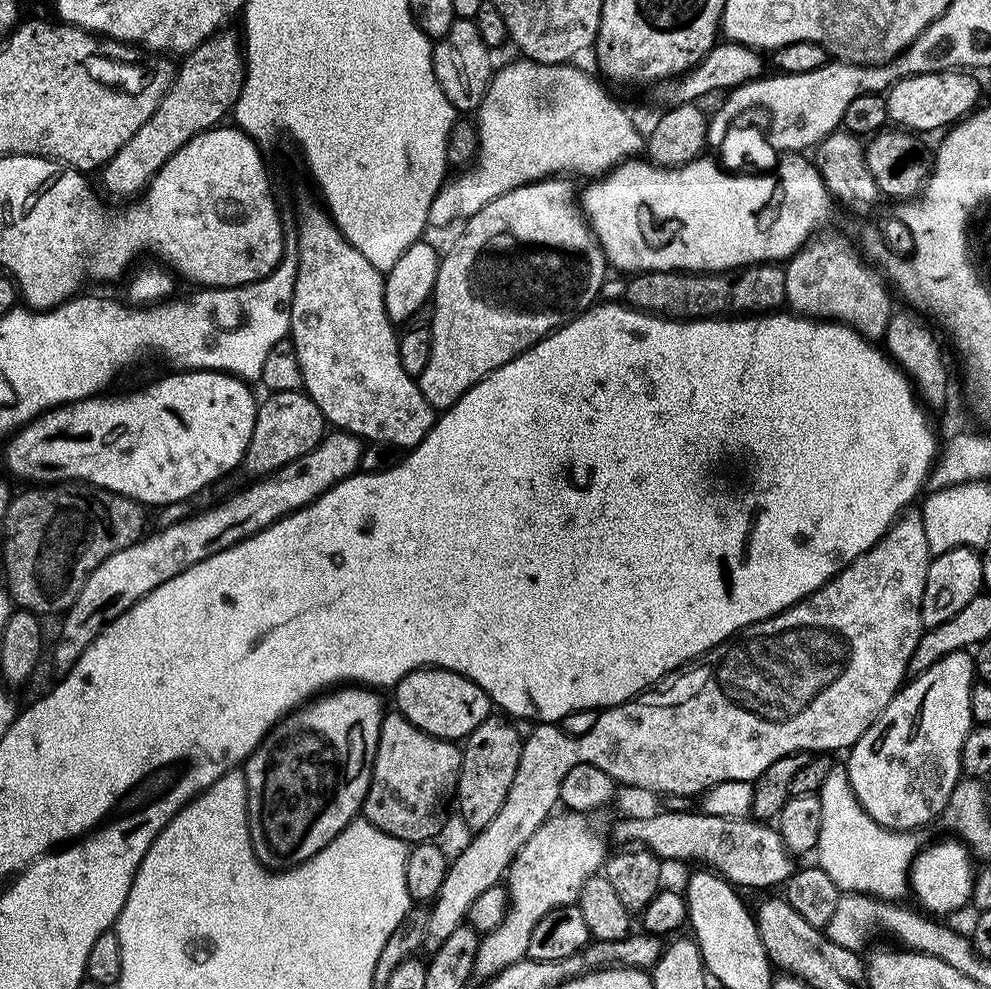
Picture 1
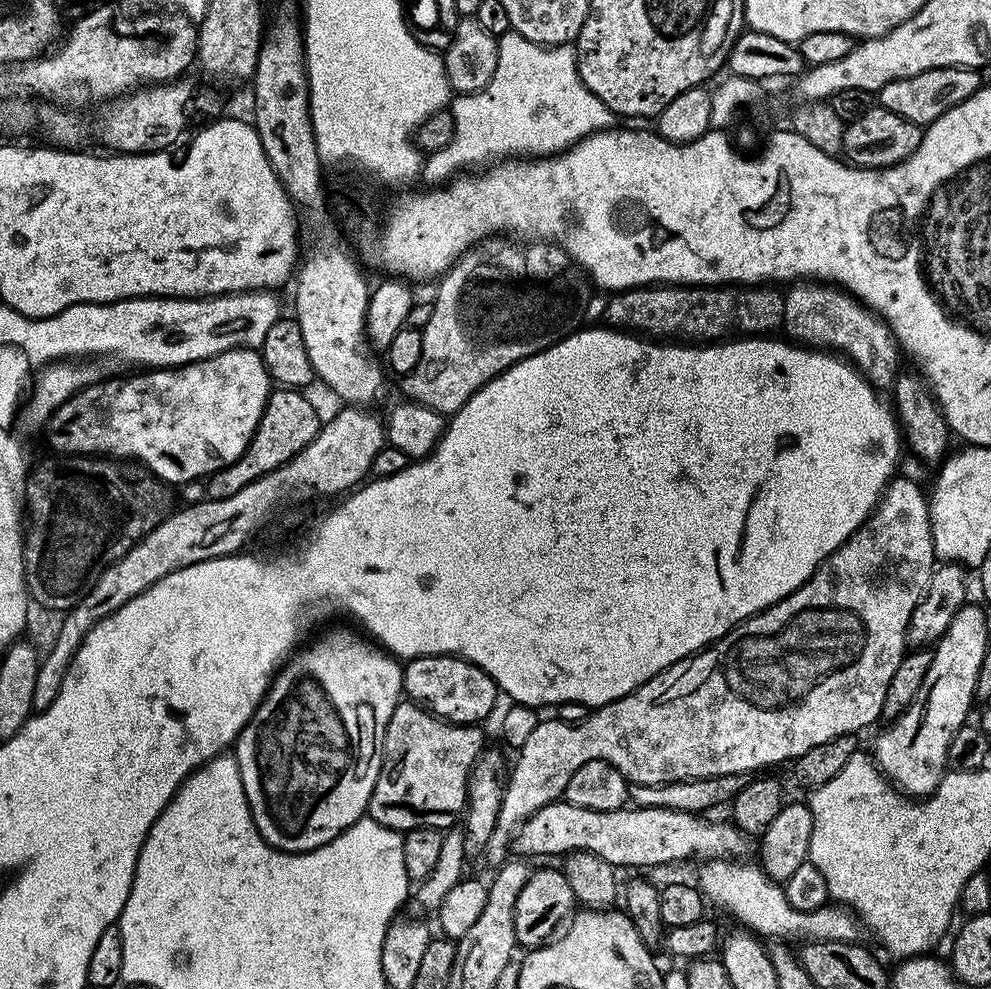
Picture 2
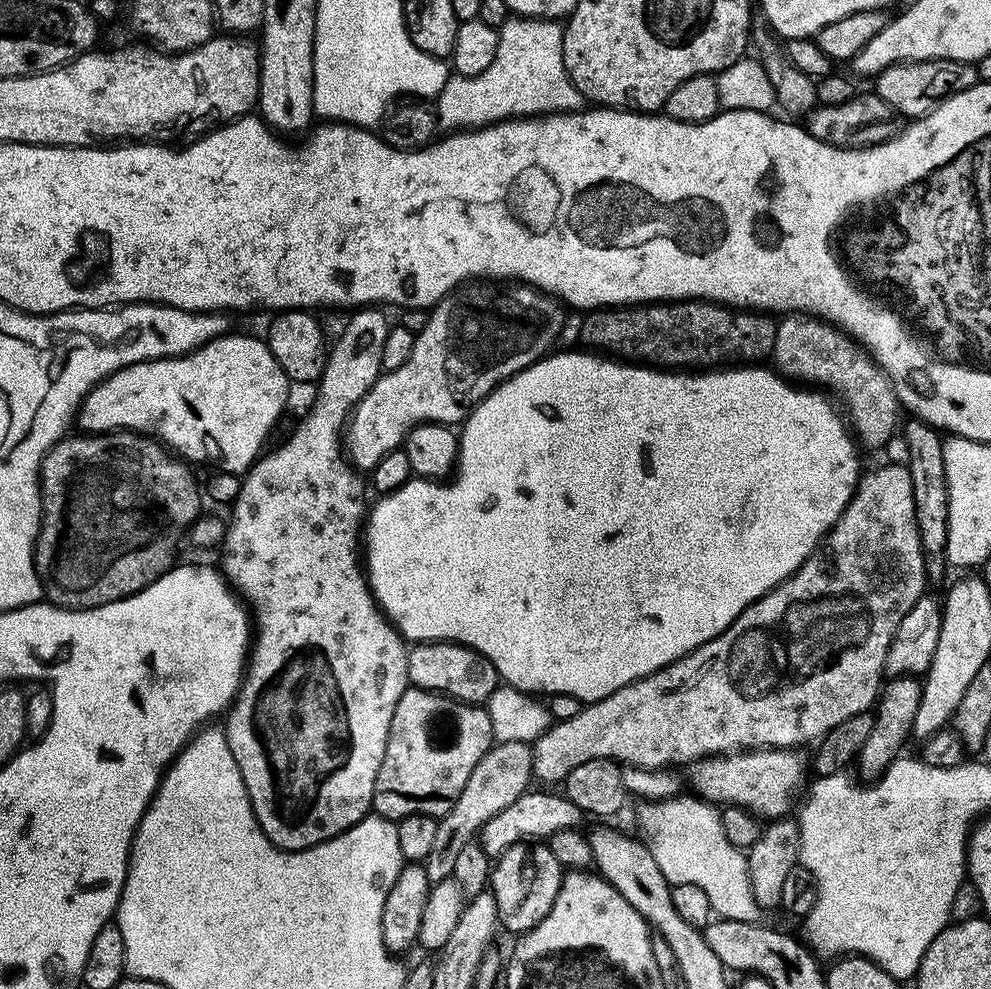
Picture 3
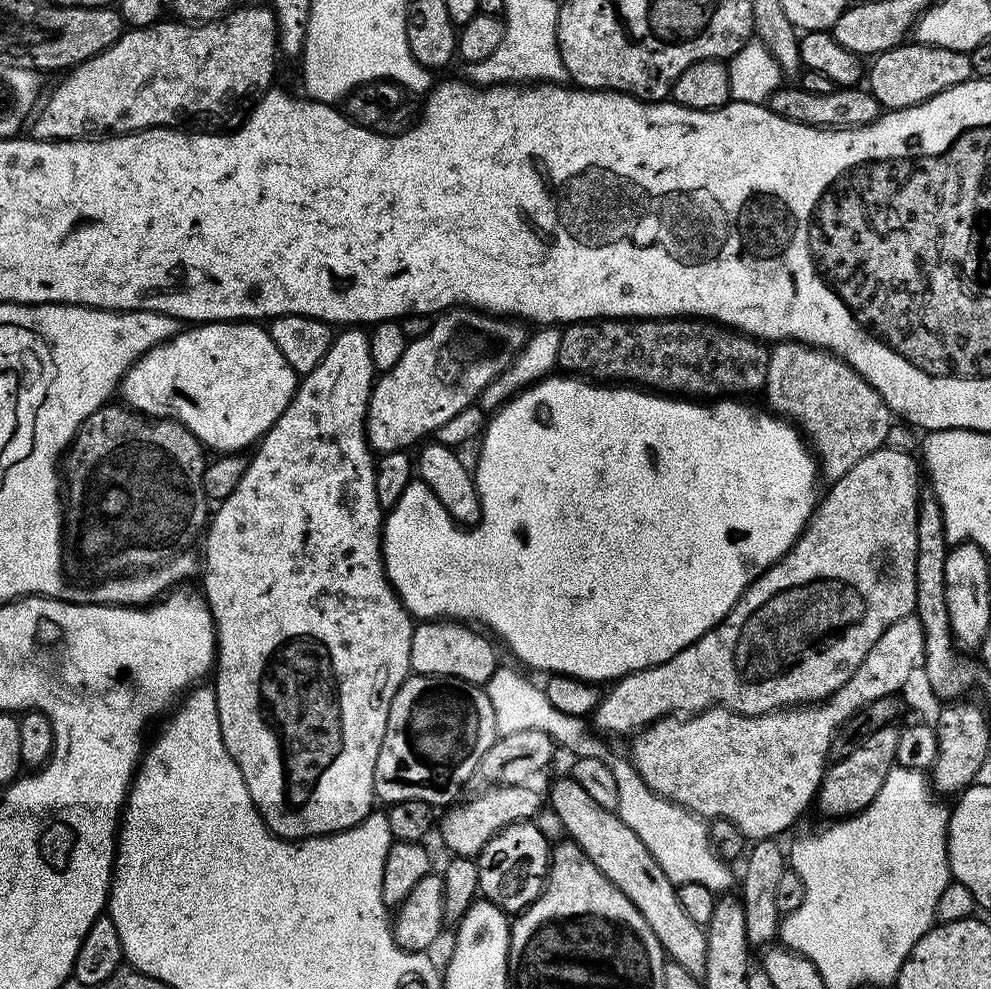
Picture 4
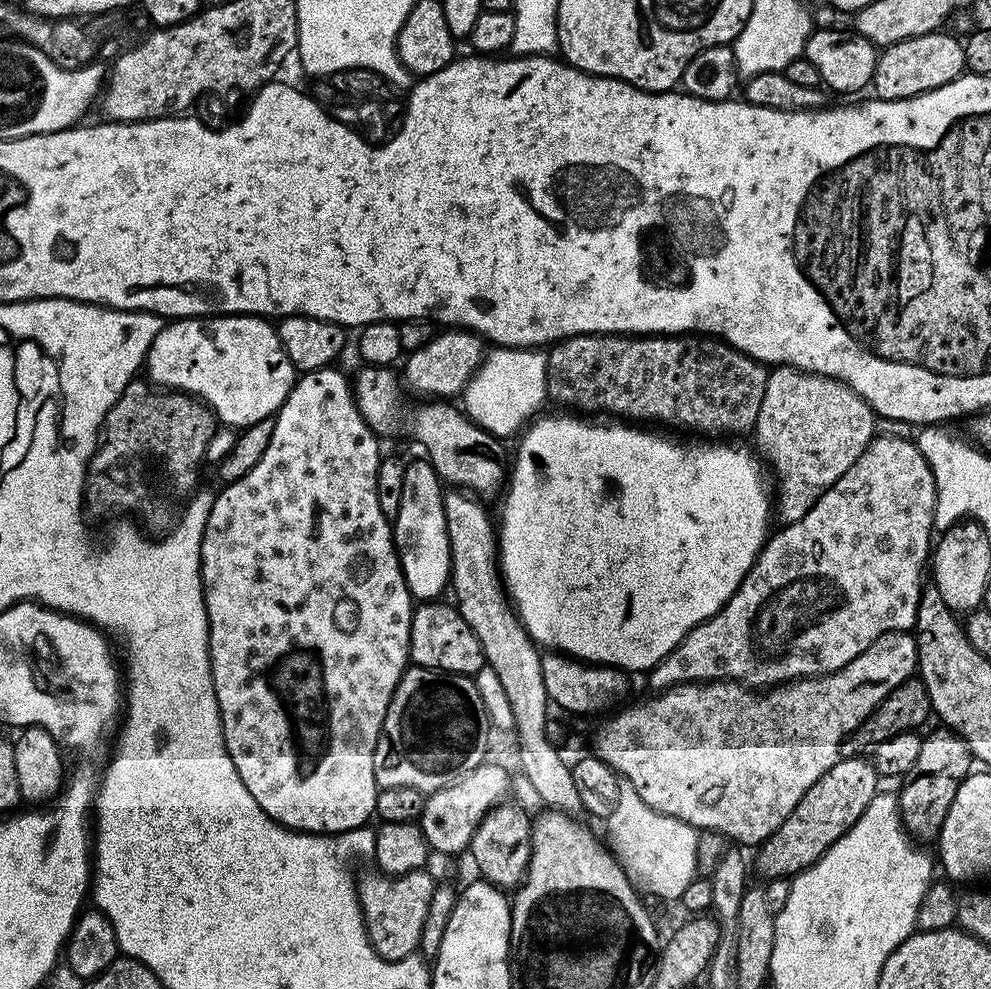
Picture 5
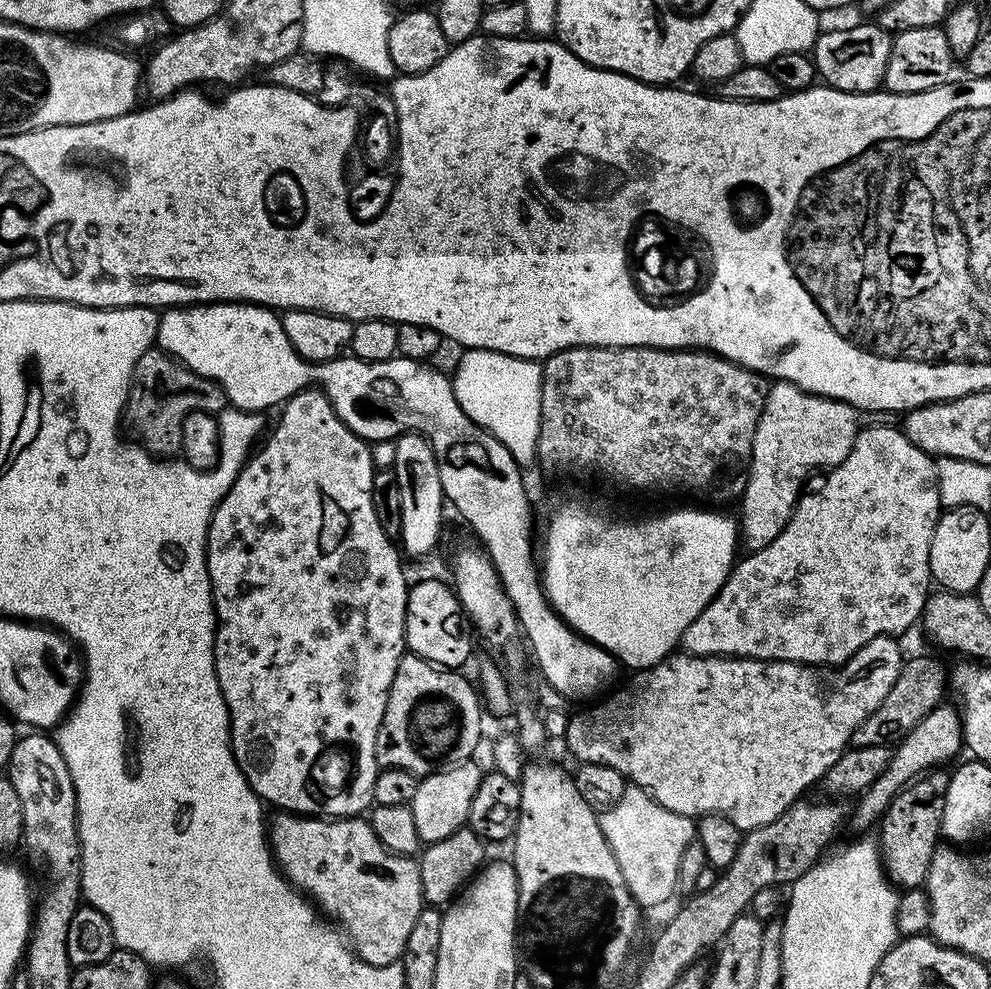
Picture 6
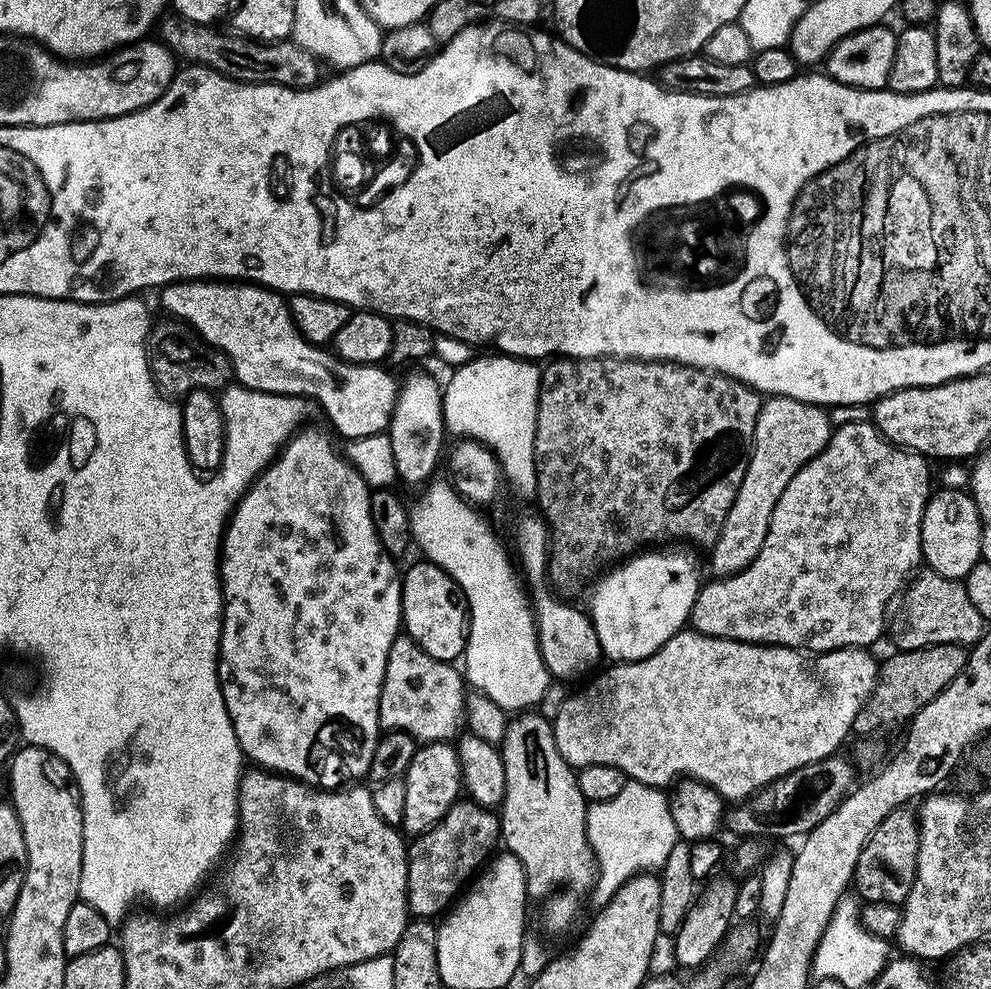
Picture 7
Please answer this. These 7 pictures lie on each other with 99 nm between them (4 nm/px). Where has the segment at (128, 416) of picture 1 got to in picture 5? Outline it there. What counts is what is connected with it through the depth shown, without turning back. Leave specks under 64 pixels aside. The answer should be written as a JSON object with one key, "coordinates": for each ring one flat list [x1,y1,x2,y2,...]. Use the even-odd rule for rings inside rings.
{"coordinates":[[217,314,173,319,154,338,146,372,147,368,147,379,153,385,195,396,211,408,221,425,228,424,224,426,232,430,275,417,298,379,275,327,263,316]]}

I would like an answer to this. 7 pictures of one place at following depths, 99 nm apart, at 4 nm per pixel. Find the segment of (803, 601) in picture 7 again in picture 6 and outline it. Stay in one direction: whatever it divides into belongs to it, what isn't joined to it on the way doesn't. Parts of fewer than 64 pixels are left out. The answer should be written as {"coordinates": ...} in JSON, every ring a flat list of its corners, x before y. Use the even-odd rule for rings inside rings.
{"coordinates":[[876,424,873,428,861,427,857,431,854,438,854,444,850,450,850,454,846,454,846,458,841,464,837,464,835,468,827,473,828,476,824,480,824,485,821,486,817,492,805,491,800,499,796,502,796,508,792,512,792,517,786,522,784,529,778,534,778,538,774,538,774,542,770,542,770,546,766,546,762,550,745,555,737,559,732,566,732,573,726,578,724,585,718,590,711,602,706,606,706,610,702,610,702,614,698,614,698,618,694,618,694,622,690,622,690,626,686,626,684,631,684,638,682,641,682,648,687,655,690,656,738,656,742,660,785,660,786,662,794,662,795,664,814,664,817,666,839,666,845,664,846,661,854,655,862,646,866,646,866,642,870,642,879,636,891,636,893,638,899,637,899,632,904,632,912,623,919,621,924,615,924,603,927,602,930,595,930,587,933,583,932,571,930,570,930,542,934,538,934,530,936,523,940,520,942,505,940,503,939,482,936,474,937,461,929,456,918,446,914,446,914,442,910,442,910,438,906,438,906,434,899,427,887,428,884,424]]}

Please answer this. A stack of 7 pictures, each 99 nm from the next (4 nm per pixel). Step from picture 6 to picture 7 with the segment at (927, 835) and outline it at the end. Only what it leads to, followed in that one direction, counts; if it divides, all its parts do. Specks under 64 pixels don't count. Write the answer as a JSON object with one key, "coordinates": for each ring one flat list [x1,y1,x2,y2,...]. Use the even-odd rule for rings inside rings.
{"coordinates":[[908,806,890,810,890,814,878,822,878,830,870,834,866,846,862,846,862,854,858,854,854,888,860,891,859,899,869,904,903,905,916,881,919,842,917,813]]}

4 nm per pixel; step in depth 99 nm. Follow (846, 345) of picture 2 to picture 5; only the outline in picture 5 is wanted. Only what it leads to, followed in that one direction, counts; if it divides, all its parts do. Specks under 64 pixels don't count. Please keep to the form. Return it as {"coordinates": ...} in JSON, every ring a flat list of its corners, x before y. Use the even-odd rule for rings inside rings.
{"coordinates":[[776,366,769,371,766,395,762,397,762,406,758,410,754,437,759,455,766,464,768,459,769,466,776,471,774,516,780,519,781,525,801,520,817,498,830,486,834,486,834,482,838,482,838,478,842,478,842,474,846,474,854,462,858,462,866,446,877,435,876,423,878,417,872,407,843,380,819,376,817,372,803,372,791,366]]}

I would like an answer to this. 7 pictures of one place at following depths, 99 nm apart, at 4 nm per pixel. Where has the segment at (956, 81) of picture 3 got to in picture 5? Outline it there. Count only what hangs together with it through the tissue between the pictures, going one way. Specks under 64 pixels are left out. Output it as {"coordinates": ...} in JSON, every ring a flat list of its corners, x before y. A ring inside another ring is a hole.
{"coordinates":[[948,30,922,34,918,38,906,38,906,42,894,42,876,57,870,85,877,100,905,100,938,90,958,77,965,75,966,54,964,45,948,33]]}

